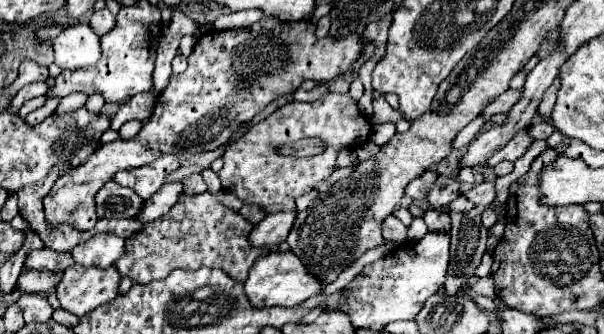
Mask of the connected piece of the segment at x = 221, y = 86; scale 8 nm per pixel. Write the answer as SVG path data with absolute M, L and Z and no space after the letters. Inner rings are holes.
M274 19L258 21L246 29L232 29L226 33L206 33L198 39L192 55L188 57L188 69L184 73L172 75L168 81L168 87L158 95L156 107L152 111L152 117L142 129L138 131L138 139L118 139L112 143L102 145L88 163L78 167L76 171L70 171L68 175L62 175L50 193L44 197L44 213L46 221L50 225L62 225L70 223L80 229L92 229L98 221L96 215L96 193L114 179L118 171L134 169L142 165L150 165L160 155L172 153L202 153L202 151L214 151L222 143L230 139L230 135L246 121L250 121L254 115L262 111L262 107L278 99L284 93L290 93L300 87L302 81L312 79L318 83L330 83L340 73L346 73L350 65L360 57L364 47L362 35L350 33L346 39L316 39L314 37L314 23L278 23Z

